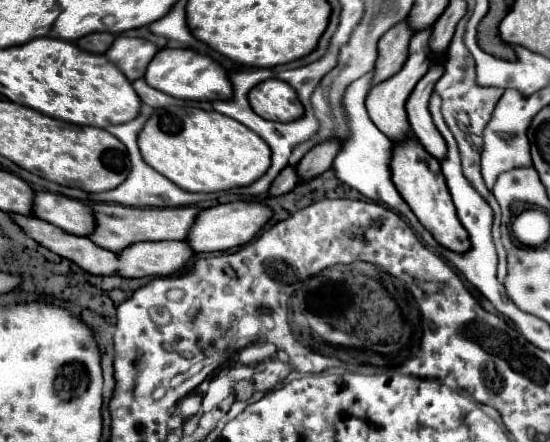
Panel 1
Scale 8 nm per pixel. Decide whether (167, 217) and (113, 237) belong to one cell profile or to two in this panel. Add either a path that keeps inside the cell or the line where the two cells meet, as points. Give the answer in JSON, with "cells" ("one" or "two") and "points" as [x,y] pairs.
{"cells":"one","points":[[116,241]]}

